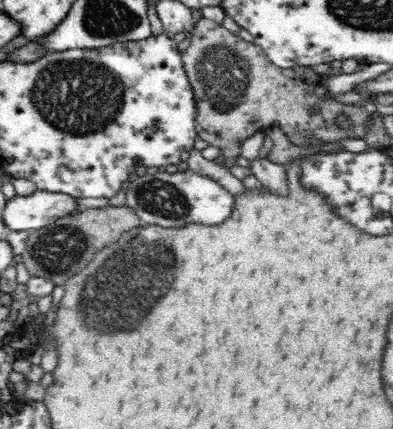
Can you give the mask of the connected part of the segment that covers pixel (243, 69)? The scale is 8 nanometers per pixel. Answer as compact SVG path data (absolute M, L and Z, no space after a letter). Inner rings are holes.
M204 17L195 24L188 35L192 36L192 41L189 48L182 52L182 61L196 96L197 138L220 151L219 157L222 158L222 165L226 169L237 166L245 140L255 134L274 130L274 127L280 127L294 145L303 147L309 147L309 142L316 137L330 142L354 136L363 138L365 135L365 125L372 108L344 106L342 103L332 103L313 96L311 91L313 87L320 85L321 75L314 73L310 67L294 66L287 69L277 67L256 43L247 43L226 28ZM342 116L350 121L348 128L341 128L338 124L338 118Z

